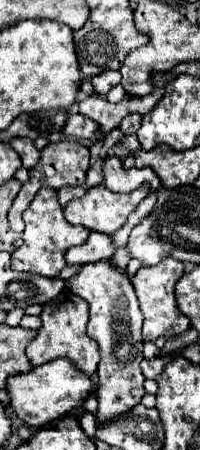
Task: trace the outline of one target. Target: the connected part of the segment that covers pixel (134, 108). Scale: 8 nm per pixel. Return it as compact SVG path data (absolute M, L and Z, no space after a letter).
M165 84L155 86L155 90L149 96L145 96L145 98L125 98L119 104L107 102L105 96L101 96L101 94L91 94L79 106L81 106L81 114L83 116L89 116L91 120L95 120L101 126L101 132L95 138L103 138L109 130L119 126L119 122L127 114L143 112L143 110L149 112L161 100L163 92L165 92Z

